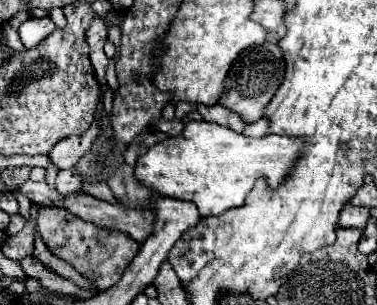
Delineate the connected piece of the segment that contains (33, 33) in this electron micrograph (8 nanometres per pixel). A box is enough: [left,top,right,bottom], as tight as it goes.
[22,17,54,49]

